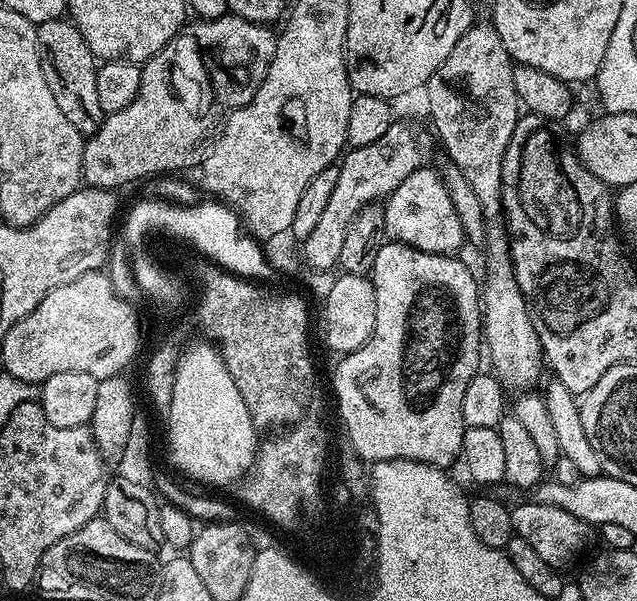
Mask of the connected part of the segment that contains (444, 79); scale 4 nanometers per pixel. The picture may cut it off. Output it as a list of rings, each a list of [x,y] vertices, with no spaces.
[[[474,23],[464,31],[464,35],[460,35],[456,47],[452,47],[452,55],[444,59],[444,63],[429,77],[424,86],[426,105],[430,108],[434,129],[450,156],[449,164],[457,167],[464,179],[468,179],[472,191],[476,191],[476,199],[486,211],[502,205],[502,160],[508,147],[508,139],[512,139],[512,131],[520,116],[516,87],[512,87],[513,70],[514,65],[508,51],[504,51],[504,43],[500,43],[500,35],[494,24]]]

